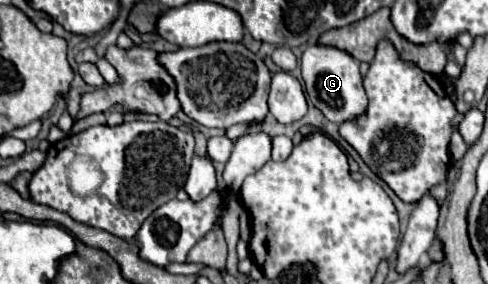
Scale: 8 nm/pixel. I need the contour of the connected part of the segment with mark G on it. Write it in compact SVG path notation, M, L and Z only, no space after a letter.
M313 41L301 57L301 73L309 99L329 121L341 123L365 113L367 97L363 89L363 77L359 73L359 61L349 57L349 53L329 45L317 45Z

